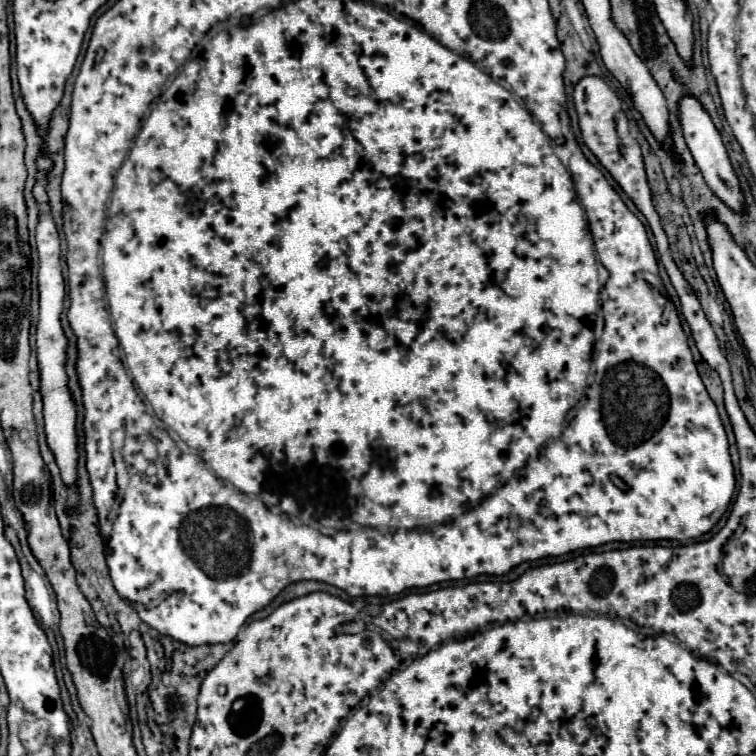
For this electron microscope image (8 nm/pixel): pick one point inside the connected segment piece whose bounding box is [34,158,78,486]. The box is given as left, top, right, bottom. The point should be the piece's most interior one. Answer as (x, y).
(59, 415)

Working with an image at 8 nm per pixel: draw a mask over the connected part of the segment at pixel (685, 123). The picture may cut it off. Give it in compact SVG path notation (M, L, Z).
M682 96L680 104L678 104L678 118L680 118L680 126L682 126L682 134L684 134L684 140L706 180L706 184L712 188L712 192L724 200L732 210L736 212L742 212L744 210L744 196L740 192L740 186L738 186L738 178L732 170L732 164L728 160L728 154L726 154L726 148L724 148L724 142L720 138L720 132L716 130L710 114L704 110L704 106L700 104L700 100L696 96Z

